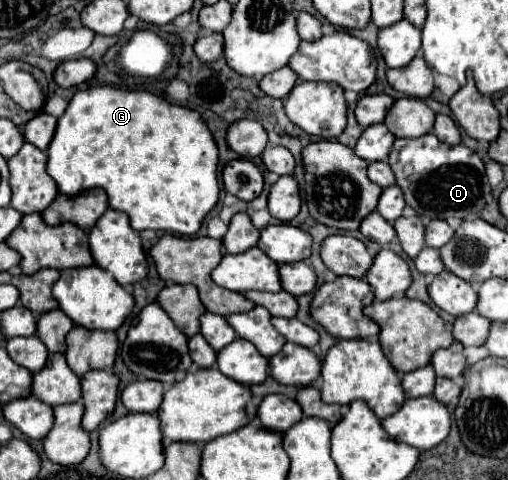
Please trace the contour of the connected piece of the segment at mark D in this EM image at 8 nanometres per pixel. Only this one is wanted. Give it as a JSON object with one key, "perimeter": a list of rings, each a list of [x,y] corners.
{"perimeter":[[[431,132],[419,138],[397,138],[389,154],[389,166],[405,194],[407,206],[411,206],[423,220],[479,216],[485,198],[491,194],[481,158],[463,144],[447,146]]]}

